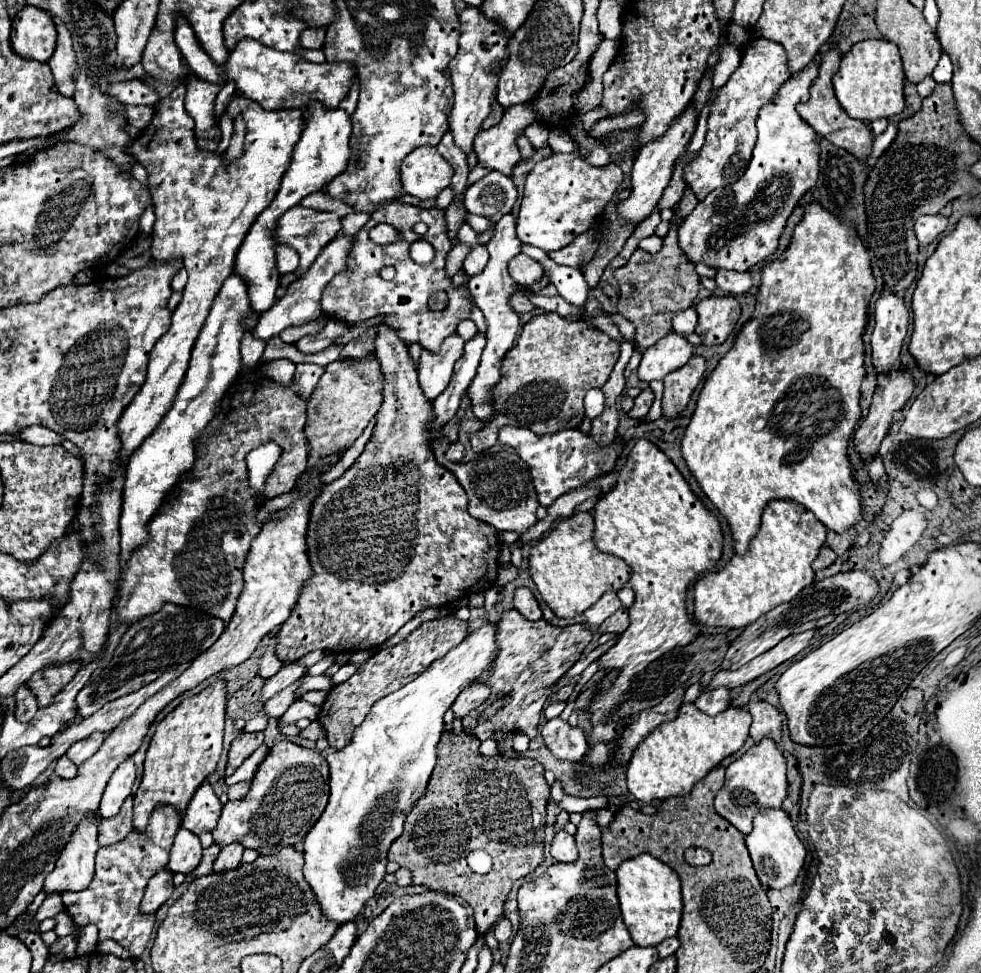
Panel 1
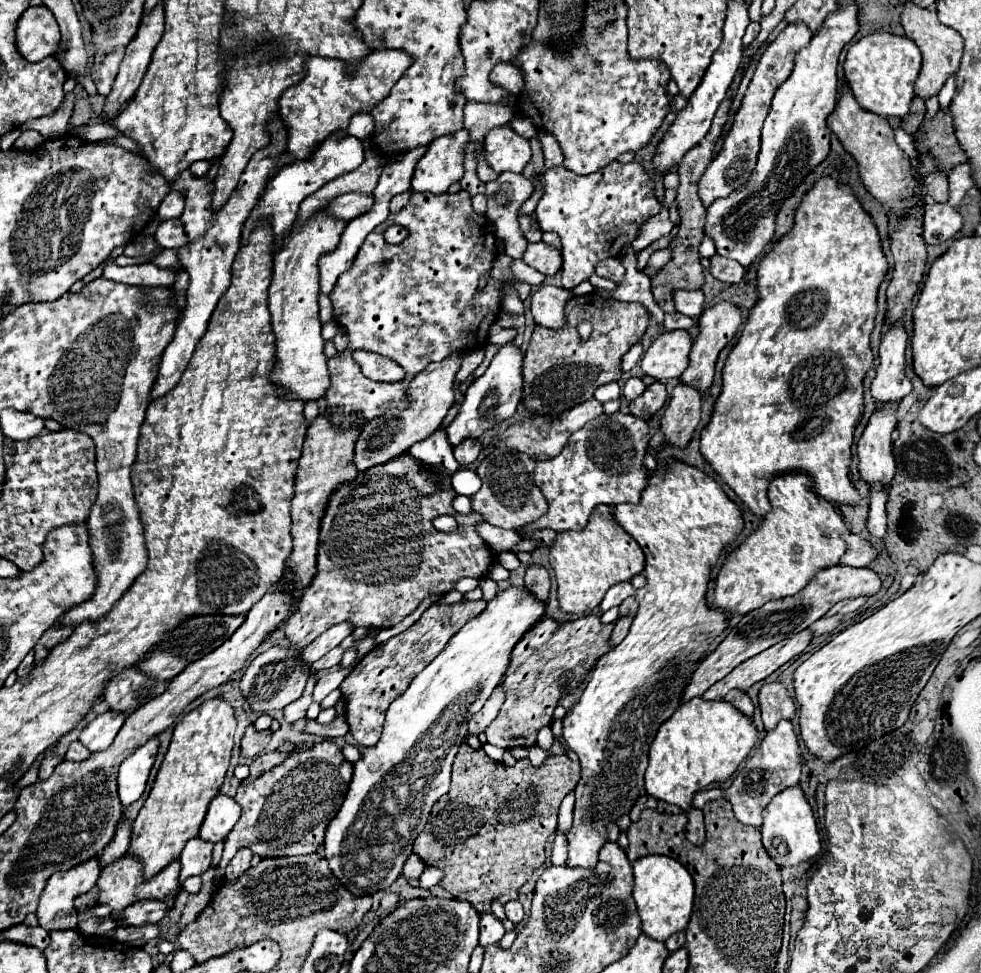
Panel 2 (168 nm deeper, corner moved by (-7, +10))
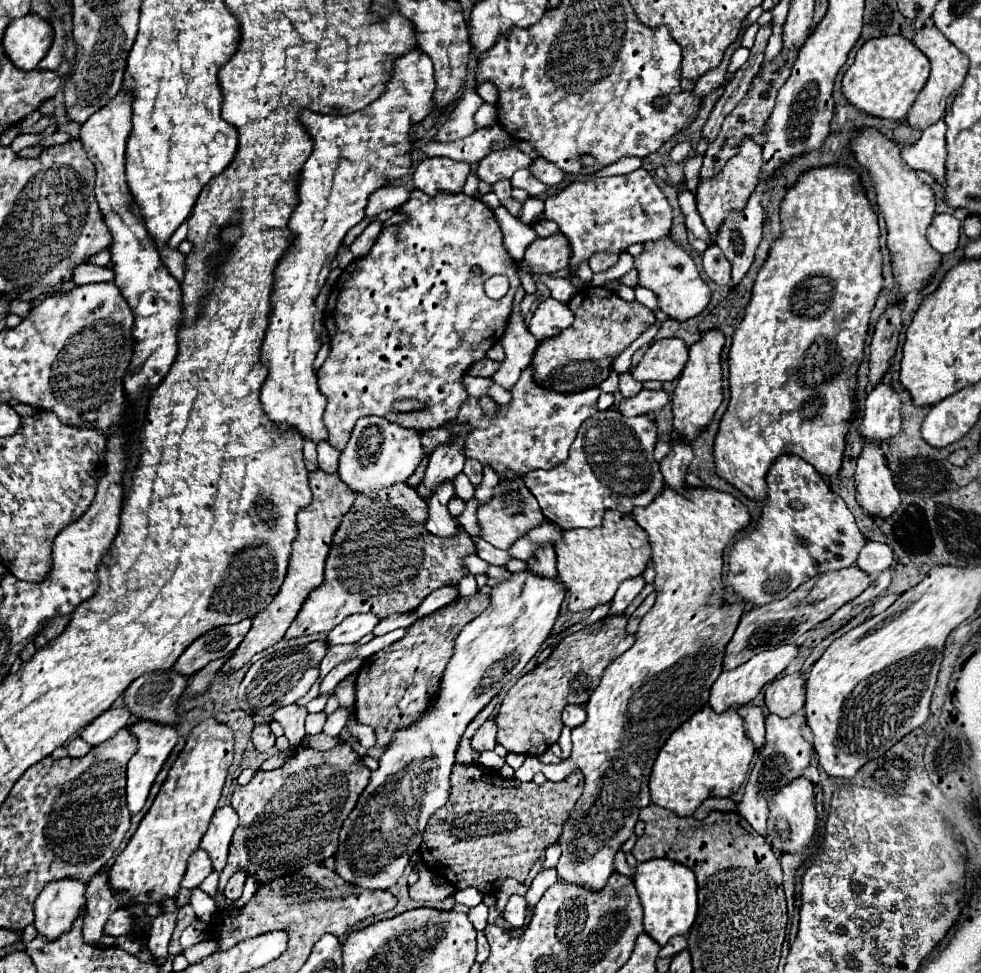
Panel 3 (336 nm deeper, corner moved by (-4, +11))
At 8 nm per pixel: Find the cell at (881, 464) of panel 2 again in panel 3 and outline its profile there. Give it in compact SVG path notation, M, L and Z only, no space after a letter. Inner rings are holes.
M877 445L863 447L855 471L855 487L857 503L869 517L889 519L901 505L899 491L893 483L885 457L881 455L881 447Z

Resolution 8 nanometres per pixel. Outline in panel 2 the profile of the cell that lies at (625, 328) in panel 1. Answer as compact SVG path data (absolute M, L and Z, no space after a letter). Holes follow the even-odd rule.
M636 342L636 344L628 350L628 354L624 356L624 360L622 360L622 372L632 370L632 368L636 366L636 362L640 360L640 356L642 356L642 342Z

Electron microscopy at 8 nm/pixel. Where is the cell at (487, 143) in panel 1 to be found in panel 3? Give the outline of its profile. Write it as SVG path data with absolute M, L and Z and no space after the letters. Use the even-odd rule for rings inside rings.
M513 143L509 149L489 153L477 169L477 177L485 181L487 185L495 185L501 179L511 179L517 169L529 167L533 159L517 149L517 143Z

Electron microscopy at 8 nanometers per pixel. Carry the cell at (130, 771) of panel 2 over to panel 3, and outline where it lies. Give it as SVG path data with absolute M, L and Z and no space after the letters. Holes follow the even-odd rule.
M137 719L133 725L131 725L131 733L135 735L137 743L139 743L139 749L137 753L129 759L129 765L127 765L127 805L129 805L129 811L131 813L139 813L147 801L147 795L149 795L149 789L151 785L155 783L155 777L157 773L161 771L163 763L167 761L169 753L173 751L173 747L177 745L177 731L171 727L171 725L161 725L161 723L153 723L153 721L147 721L147 719Z

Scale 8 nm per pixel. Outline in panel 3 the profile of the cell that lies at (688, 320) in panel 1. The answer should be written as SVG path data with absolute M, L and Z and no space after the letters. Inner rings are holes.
M671 235L663 237L661 241L643 243L643 251L635 257L633 269L639 275L637 285L651 289L657 295L657 305L663 313L669 315L669 319L675 321L693 319L709 305L711 291L707 283L701 279L693 257Z

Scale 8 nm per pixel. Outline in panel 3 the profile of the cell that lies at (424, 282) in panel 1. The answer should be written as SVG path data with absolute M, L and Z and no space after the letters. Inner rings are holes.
M415 189L411 199L403 205L403 213L409 217L405 223L385 227L369 255L355 259L343 269L325 307L323 321L329 331L331 351L317 377L319 391L327 397L323 419L329 429L329 443L337 451L345 449L355 421L365 415L379 415L417 431L437 429L455 419L461 403L467 399L461 377L501 339L511 315L513 295L519 287L517 265L513 265L515 259L503 245L503 233L493 209L481 199L465 193L439 193L437 197L429 197ZM475 267L479 273L473 273ZM493 275L509 277L511 287L505 299L493 301L485 295L483 283ZM403 397L419 399L427 407L415 413L393 413L393 401Z

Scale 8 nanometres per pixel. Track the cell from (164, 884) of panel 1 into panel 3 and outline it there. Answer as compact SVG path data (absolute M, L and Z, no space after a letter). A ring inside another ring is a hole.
M117 909L105 923L103 927L103 935L111 935L111 937L119 937L119 935L129 935L131 929L135 927L135 921L131 917L129 911L125 909Z

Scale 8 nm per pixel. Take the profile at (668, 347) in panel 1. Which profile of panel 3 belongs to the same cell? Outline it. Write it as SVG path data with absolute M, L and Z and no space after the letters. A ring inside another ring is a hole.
M659 339L653 343L643 359L631 369L633 379L637 381L673 381L679 377L687 363L687 345L677 339Z

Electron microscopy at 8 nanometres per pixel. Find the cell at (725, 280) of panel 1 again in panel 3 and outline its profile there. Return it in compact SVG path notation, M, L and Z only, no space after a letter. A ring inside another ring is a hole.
M717 245L707 247L707 251L703 253L703 269L705 269L707 277L711 281L715 281L717 285L729 285L729 281L731 281L731 265L723 257L723 253L721 253L721 249Z

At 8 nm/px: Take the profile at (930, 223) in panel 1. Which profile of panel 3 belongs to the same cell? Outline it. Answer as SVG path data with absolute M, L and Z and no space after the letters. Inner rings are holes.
M947 213L935 215L933 223L927 229L927 239L931 247L943 255L953 253L957 249L959 235L961 235L961 223L953 215L947 215Z

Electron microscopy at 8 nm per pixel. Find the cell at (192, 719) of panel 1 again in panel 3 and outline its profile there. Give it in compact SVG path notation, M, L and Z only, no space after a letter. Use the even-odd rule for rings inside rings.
M207 719L197 725L191 731L185 749L173 763L173 769L169 771L169 777L149 813L143 817L125 851L115 859L109 871L109 887L113 893L121 893L121 907L129 909L129 913L137 919L137 927L133 927L131 937L149 937L151 917L147 915L145 905L159 905L163 899L177 899L181 889L179 883L187 869L187 859L199 847L199 841L207 831L231 763L233 731L215 719Z

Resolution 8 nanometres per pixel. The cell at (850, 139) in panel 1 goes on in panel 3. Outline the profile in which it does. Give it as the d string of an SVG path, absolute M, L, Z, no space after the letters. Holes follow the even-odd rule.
M863 129L853 137L851 151L859 165L869 169L871 179L877 189L877 205L881 215L887 221L887 247L891 251L891 265L893 265L893 277L897 283L895 301L905 303L909 293L919 293L923 287L929 285L933 275L937 273L941 265L941 253L937 253L929 241L927 241L927 227L931 225L931 219L935 215L935 195L929 185L925 185L915 169L911 169L903 157L901 149L895 141L887 139L883 133L875 129Z

